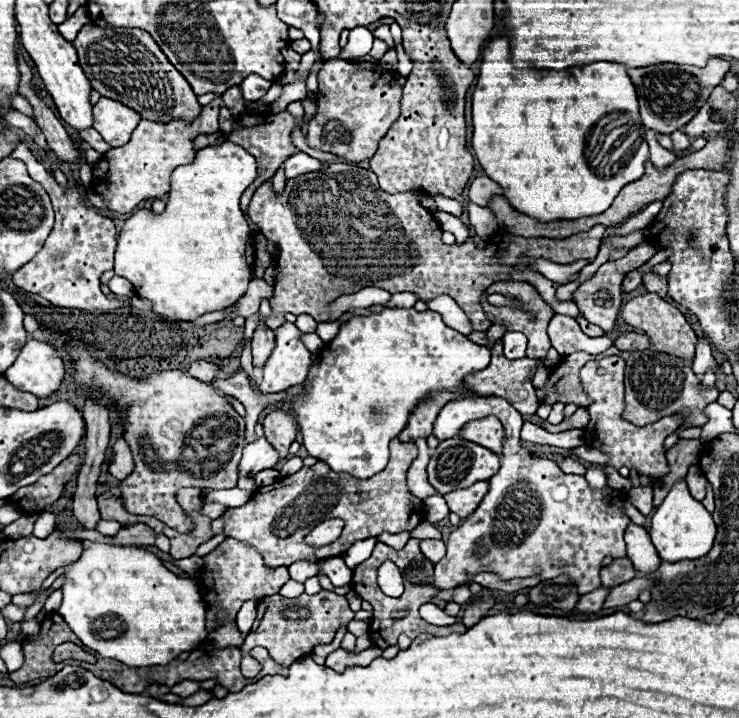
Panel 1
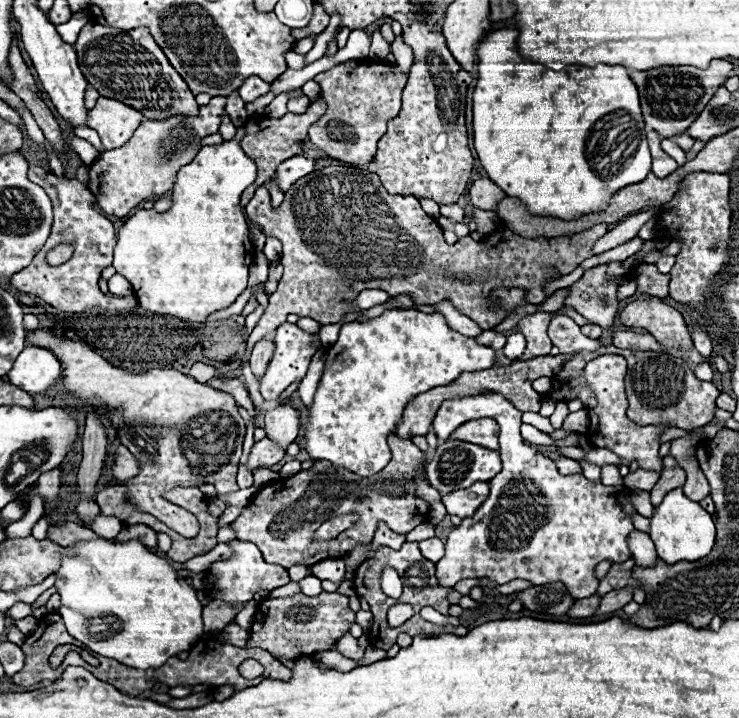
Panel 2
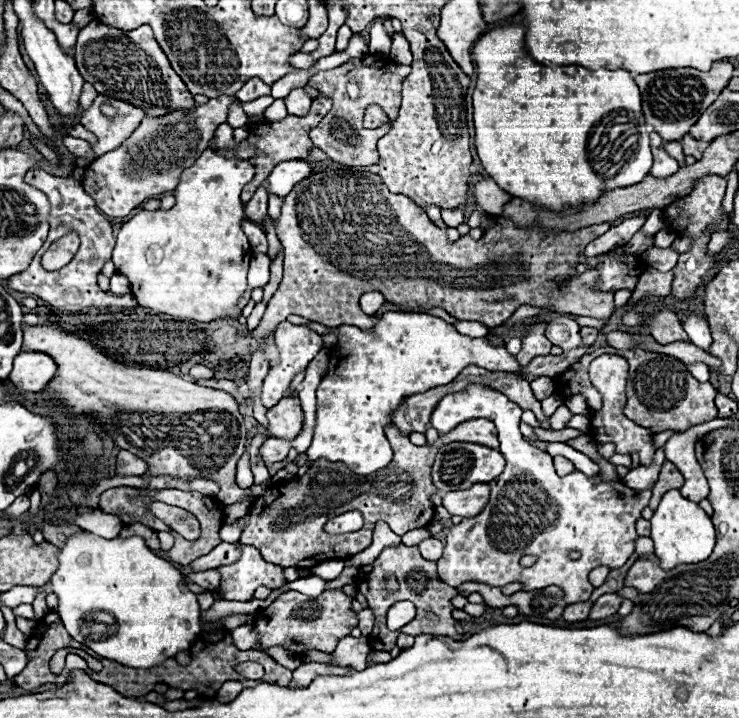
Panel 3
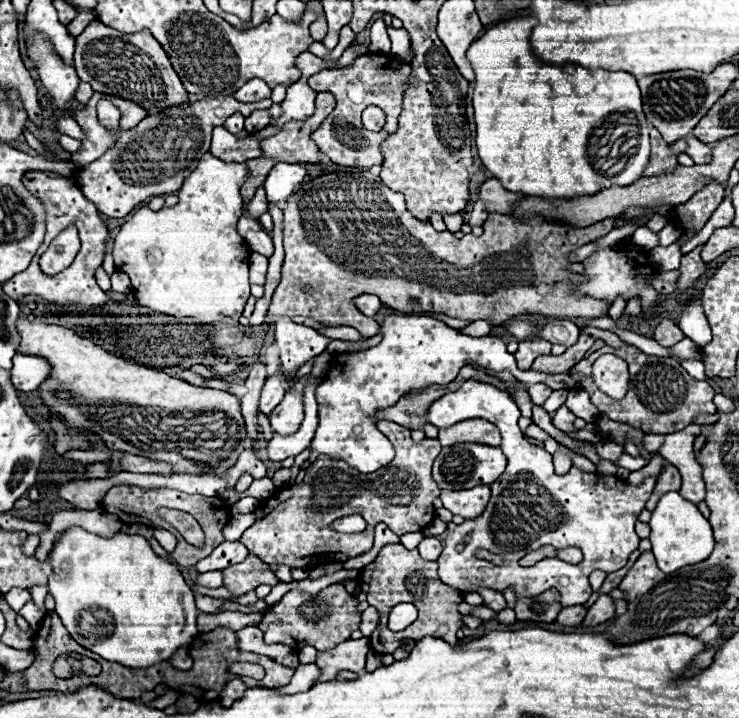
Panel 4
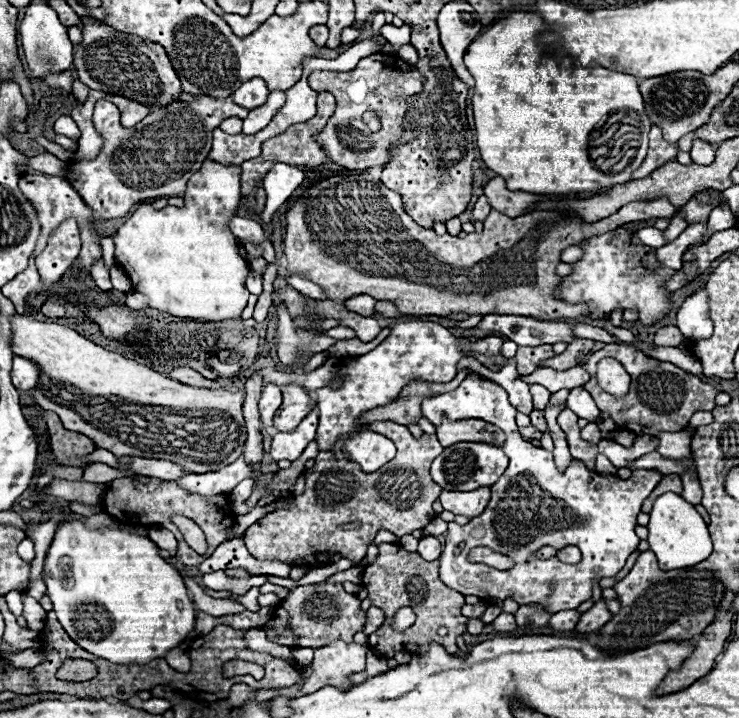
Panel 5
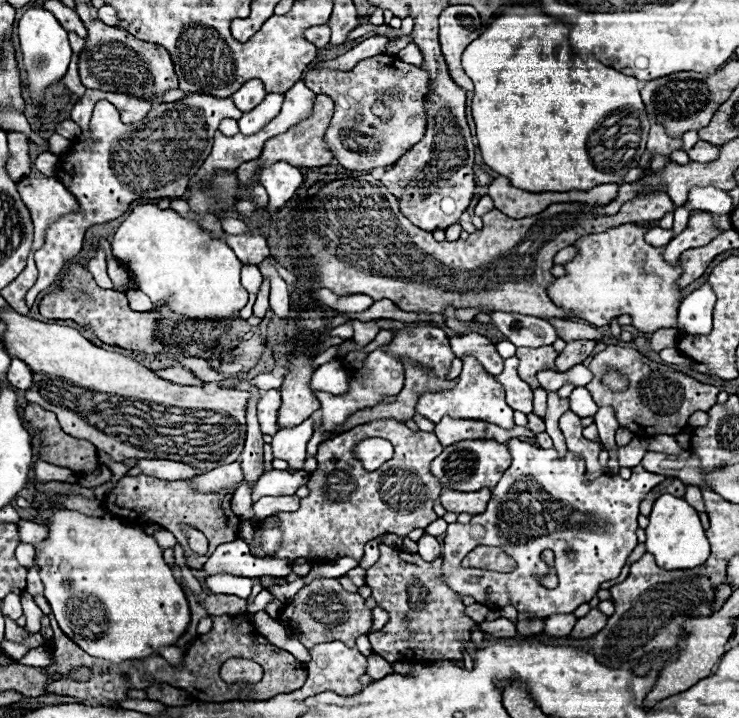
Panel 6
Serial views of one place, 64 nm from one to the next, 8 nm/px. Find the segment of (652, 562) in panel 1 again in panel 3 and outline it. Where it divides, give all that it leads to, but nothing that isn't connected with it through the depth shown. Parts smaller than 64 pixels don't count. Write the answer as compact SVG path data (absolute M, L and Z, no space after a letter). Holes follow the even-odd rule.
M638 536L634 540L634 546L636 546L634 552L638 554L638 558L648 558L650 554L654 554L654 544L652 544L652 540L648 536Z

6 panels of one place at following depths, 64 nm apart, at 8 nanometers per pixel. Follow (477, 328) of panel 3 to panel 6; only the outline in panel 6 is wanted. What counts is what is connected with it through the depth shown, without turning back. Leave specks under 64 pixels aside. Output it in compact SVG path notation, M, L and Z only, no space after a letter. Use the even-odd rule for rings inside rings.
M492 312L490 326L500 330L516 346L550 346L558 340L556 328L550 322L524 314Z

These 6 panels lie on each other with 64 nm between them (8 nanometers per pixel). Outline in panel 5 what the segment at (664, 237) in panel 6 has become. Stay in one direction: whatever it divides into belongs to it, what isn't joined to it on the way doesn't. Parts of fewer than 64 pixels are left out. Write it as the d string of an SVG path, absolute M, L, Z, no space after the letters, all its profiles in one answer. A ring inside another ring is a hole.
M652 226L640 228L640 230L636 232L636 236L638 236L638 240L640 240L644 246L650 246L650 248L658 248L658 246L664 244L662 232L656 230L656 228L652 228Z

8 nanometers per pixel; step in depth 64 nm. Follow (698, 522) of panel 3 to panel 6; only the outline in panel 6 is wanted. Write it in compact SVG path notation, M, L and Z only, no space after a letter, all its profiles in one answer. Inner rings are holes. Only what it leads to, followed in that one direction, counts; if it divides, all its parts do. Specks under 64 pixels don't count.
M662 494L654 502L650 524L646 528L646 552L654 554L658 566L664 570L686 570L704 564L710 556L710 544L698 512L686 500L672 494Z

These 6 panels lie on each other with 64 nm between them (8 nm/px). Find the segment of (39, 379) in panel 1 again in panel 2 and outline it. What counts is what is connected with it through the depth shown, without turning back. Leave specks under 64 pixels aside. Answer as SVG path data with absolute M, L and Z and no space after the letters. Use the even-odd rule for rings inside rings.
M26 346L20 356L16 358L14 362L14 368L6 374L8 376L8 382L22 388L24 392L30 392L30 394L44 394L48 388L52 388L56 384L56 380L60 378L60 360L46 348L40 348L40 346Z

